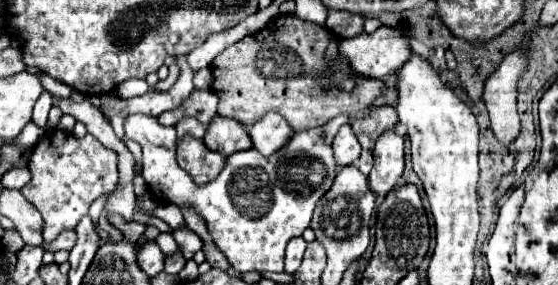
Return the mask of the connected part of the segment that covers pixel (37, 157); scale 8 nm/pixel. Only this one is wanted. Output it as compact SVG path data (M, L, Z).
M63 131L45 133L33 147L27 167L31 171L31 181L21 189L21 193L43 215L45 243L51 243L61 231L75 229L91 203L97 197L111 193L119 179L117 153L101 145L89 133L83 139L75 139Z

